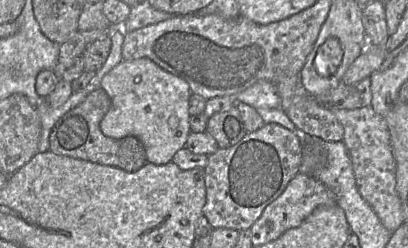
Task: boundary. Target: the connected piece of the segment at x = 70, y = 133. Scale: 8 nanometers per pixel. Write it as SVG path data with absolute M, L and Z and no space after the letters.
M96 88L76 107L64 114L54 125L49 136L49 151L75 159L135 172L147 163L143 144L134 136L114 139L105 136L100 128L111 106L109 95L103 88Z

